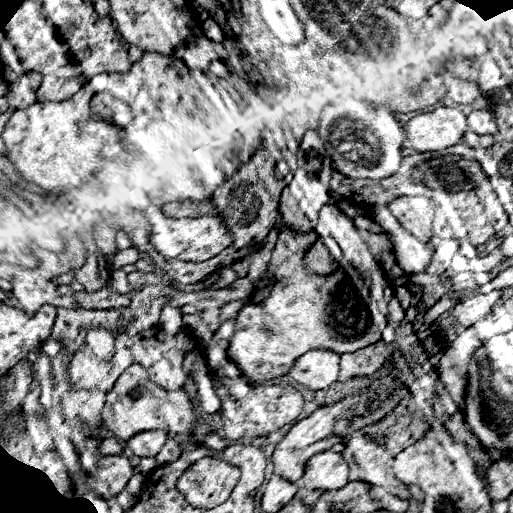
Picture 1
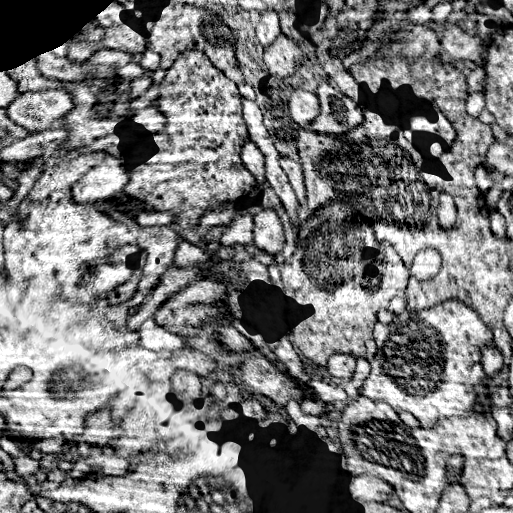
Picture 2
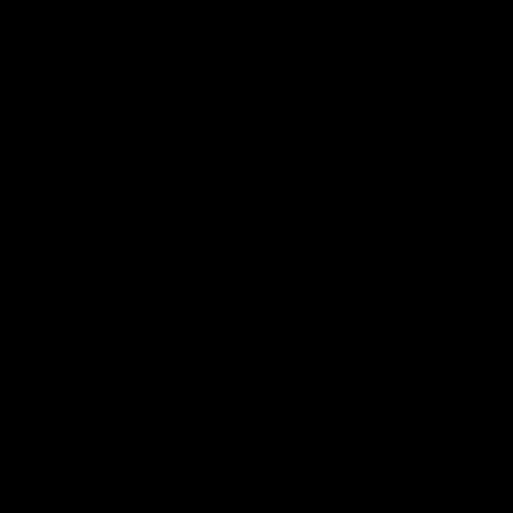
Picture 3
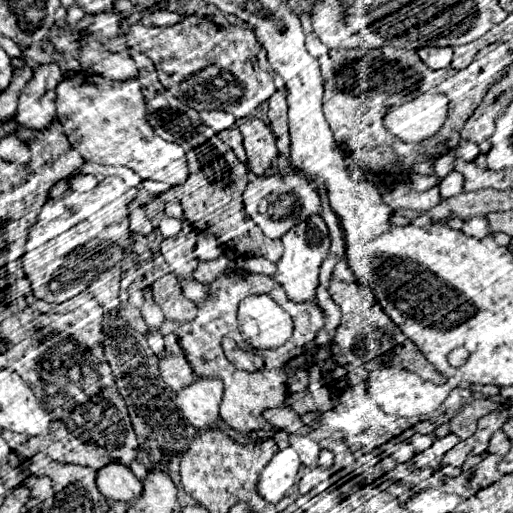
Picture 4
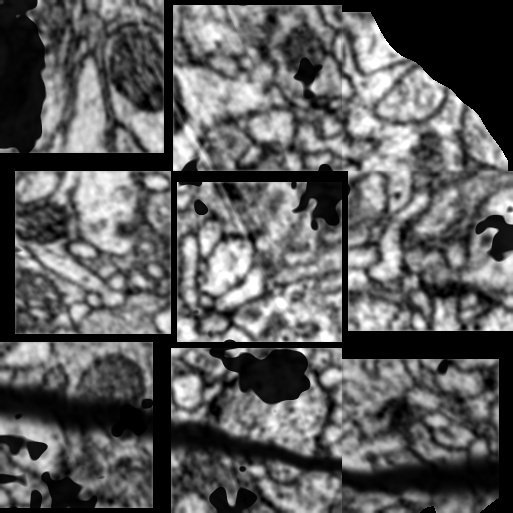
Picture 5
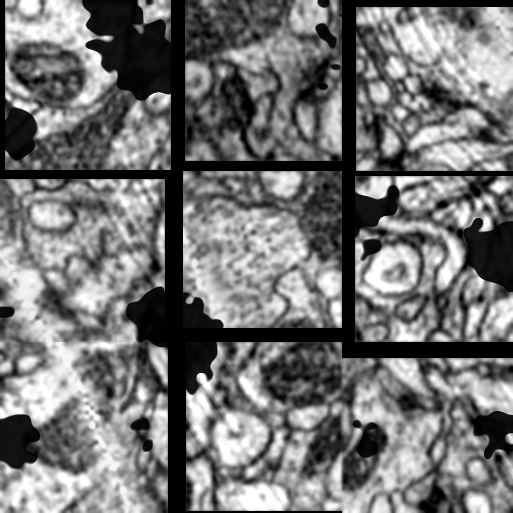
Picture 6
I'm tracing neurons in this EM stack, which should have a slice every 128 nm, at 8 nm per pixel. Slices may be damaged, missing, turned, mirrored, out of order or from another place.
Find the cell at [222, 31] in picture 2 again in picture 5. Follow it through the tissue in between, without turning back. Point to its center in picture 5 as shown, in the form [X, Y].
[307, 500]

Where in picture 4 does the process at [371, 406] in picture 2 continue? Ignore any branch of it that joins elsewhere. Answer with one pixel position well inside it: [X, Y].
[101, 116]

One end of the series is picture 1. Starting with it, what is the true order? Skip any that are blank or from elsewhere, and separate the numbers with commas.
1, 4, 6, 2, 5

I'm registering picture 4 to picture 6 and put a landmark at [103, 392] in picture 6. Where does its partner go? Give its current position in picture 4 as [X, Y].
[378, 281]

